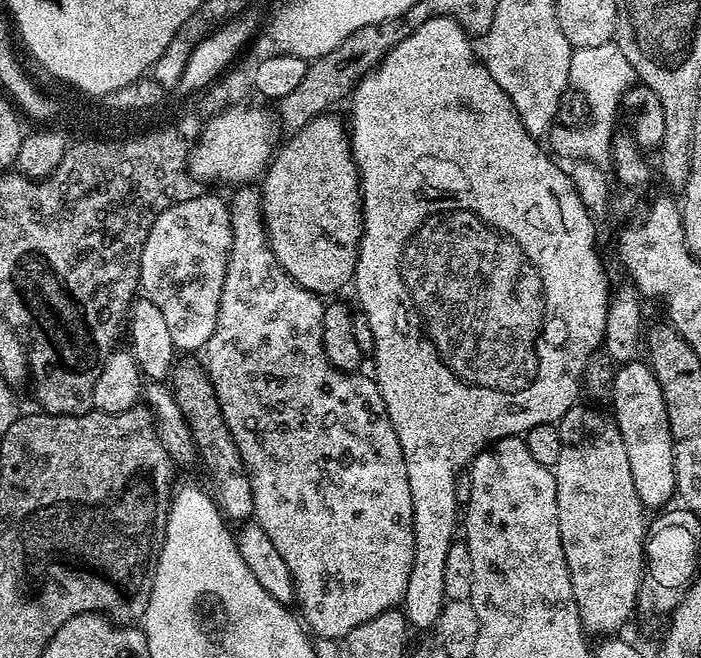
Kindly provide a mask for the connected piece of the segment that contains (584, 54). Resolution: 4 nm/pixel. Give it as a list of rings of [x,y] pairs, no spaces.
[[[615,42],[575,49],[570,58],[568,83],[572,92],[581,92],[584,95],[592,121],[582,125],[581,128],[553,127],[550,132],[553,148],[551,151],[557,157],[572,156],[573,161],[589,160],[601,166],[607,165],[612,154],[614,133],[617,131],[616,111],[622,108],[624,95],[634,84],[634,73],[630,62],[626,62],[626,54],[618,50]]]

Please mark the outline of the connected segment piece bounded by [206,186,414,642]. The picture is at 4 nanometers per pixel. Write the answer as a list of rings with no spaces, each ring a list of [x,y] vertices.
[[[240,186],[233,192],[236,193],[230,196],[228,206],[230,218],[232,219],[232,249],[228,255],[226,282],[222,282],[222,298],[218,302],[218,322],[214,326],[214,334],[210,334],[210,342],[206,345],[206,353],[208,352],[208,360],[206,359],[208,376],[212,379],[212,385],[216,391],[216,397],[220,403],[220,409],[224,415],[226,426],[234,438],[234,446],[238,446],[238,454],[242,454],[242,462],[246,466],[246,474],[250,474],[250,490],[254,494],[255,523],[260,524],[262,530],[266,530],[266,535],[270,538],[270,542],[274,542],[274,547],[278,550],[278,554],[282,554],[282,562],[286,562],[286,566],[290,569],[294,590],[296,591],[295,603],[297,605],[300,604],[300,608],[298,607],[299,615],[302,617],[303,623],[313,633],[315,633],[314,631],[317,632],[315,634],[317,637],[324,637],[328,640],[339,642],[344,639],[346,634],[350,634],[350,630],[354,630],[354,626],[362,626],[362,622],[370,622],[370,618],[374,618],[378,614],[393,611],[403,601],[406,594],[406,586],[410,582],[410,570],[414,562],[414,502],[410,502],[410,482],[406,482],[406,462],[402,454],[402,446],[398,442],[398,434],[394,434],[394,426],[386,414],[386,402],[382,402],[382,394],[378,390],[375,379],[371,375],[364,376],[365,374],[361,374],[360,372],[343,372],[342,370],[338,370],[326,358],[324,347],[322,346],[325,301],[317,296],[315,292],[298,286],[298,282],[294,282],[294,278],[290,278],[290,274],[286,274],[286,270],[282,270],[282,266],[274,258],[274,250],[270,246],[268,232],[264,228],[264,211],[260,205],[260,188],[256,186]]]

